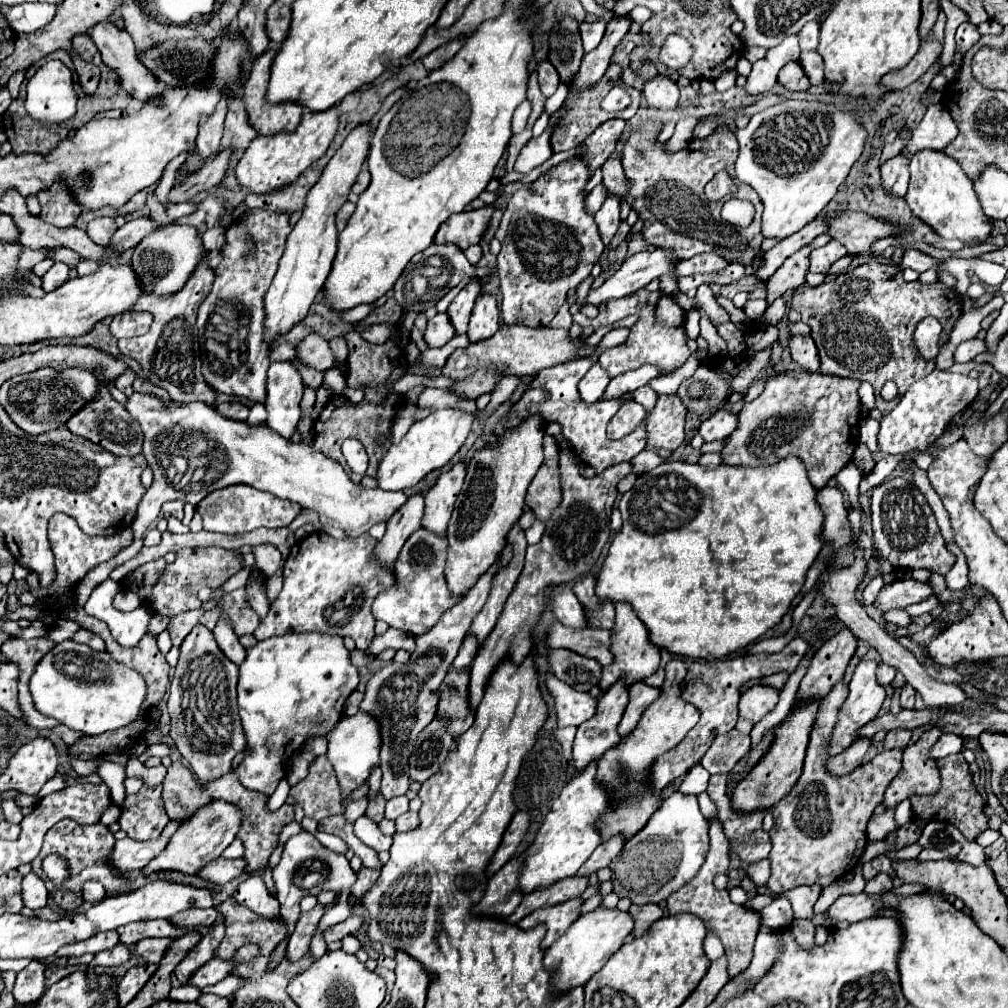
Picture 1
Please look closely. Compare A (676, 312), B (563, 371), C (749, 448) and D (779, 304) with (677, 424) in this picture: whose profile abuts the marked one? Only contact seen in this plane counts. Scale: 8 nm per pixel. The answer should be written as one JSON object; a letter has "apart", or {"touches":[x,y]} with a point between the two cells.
{"A":"apart","B":{"touches":[646,431]},"C":"apart","D":"apart"}

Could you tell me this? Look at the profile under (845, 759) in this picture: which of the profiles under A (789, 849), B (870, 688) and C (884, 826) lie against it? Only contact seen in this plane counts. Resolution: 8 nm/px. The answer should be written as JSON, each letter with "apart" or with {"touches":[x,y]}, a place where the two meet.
{"A":{"touches":[839,776]},"B":{"touches":[845,749]},"C":"apart"}

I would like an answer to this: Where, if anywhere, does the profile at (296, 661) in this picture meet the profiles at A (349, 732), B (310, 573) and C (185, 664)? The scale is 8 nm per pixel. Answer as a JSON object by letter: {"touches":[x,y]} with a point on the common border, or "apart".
{"A":{"touches":[334,727]},"B":{"touches":[301,632]},"C":{"touches":[238,709]}}

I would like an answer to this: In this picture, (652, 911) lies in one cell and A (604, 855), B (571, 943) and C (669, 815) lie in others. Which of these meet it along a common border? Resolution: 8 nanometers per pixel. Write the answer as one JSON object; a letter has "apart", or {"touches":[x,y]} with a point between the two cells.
{"A":"apart","B":{"touches":[632,920]},"C":{"touches":[645,904]}}

